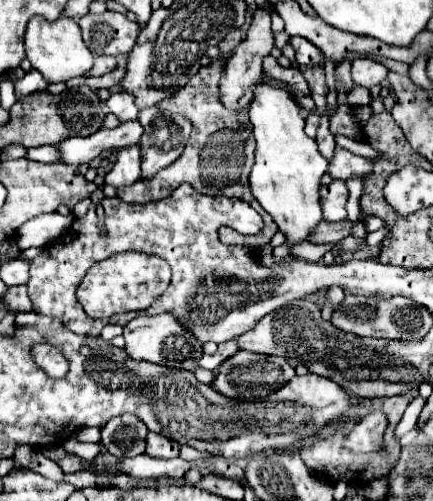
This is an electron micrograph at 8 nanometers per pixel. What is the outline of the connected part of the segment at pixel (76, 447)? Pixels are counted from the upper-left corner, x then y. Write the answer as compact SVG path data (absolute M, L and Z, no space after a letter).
M68 438L64 442L64 446L70 450L70 454L74 456L80 456L80 458L96 458L100 454L100 444L86 444L86 442L80 442L76 438Z

